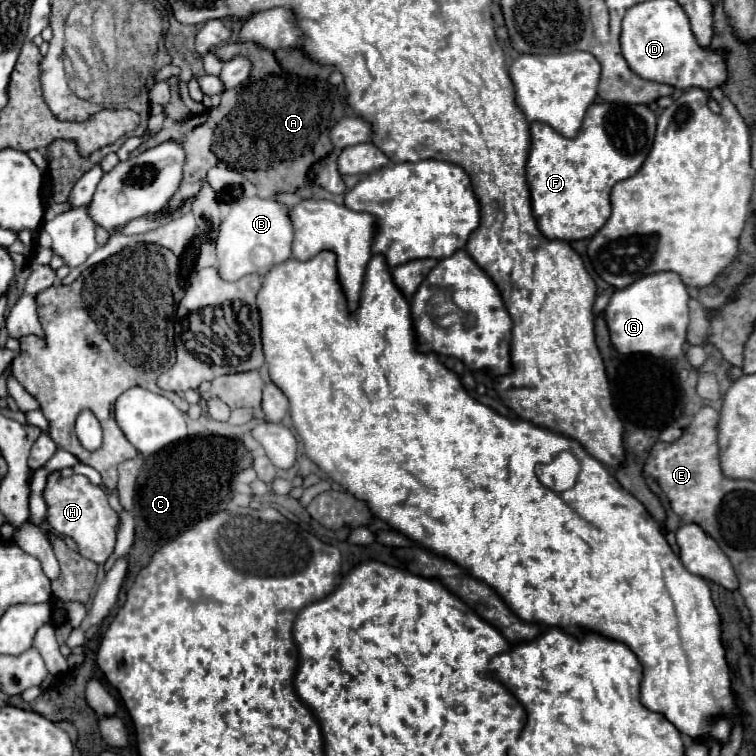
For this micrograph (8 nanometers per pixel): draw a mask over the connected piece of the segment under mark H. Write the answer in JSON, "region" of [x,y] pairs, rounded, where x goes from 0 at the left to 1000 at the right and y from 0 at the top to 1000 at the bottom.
{"region":[[[73,622],[62,630],[57,659],[62,667],[62,690],[67,701],[78,709],[99,714],[107,735],[123,741],[126,746],[139,746],[139,741],[149,733],[152,725],[152,706],[157,688],[155,677],[142,664],[142,648],[136,643],[123,640],[115,630],[97,627],[86,632],[81,630],[78,622]]]}

